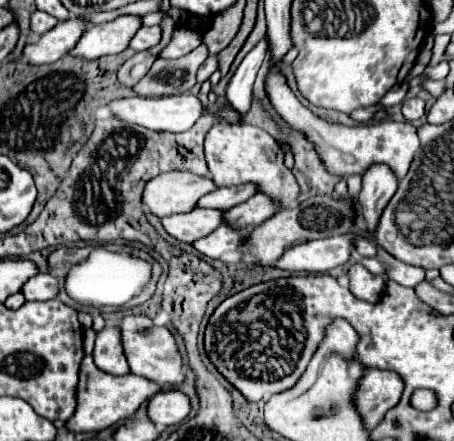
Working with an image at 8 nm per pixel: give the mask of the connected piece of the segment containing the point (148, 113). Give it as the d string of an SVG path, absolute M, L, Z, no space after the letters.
M174 95L174 97L156 97L156 99L148 99L148 97L130 97L130 99L118 99L112 101L110 111L120 117L124 123L130 125L142 125L154 131L172 131L172 133L180 133L180 131L188 131L206 111L206 107L202 105L202 101L192 95Z

